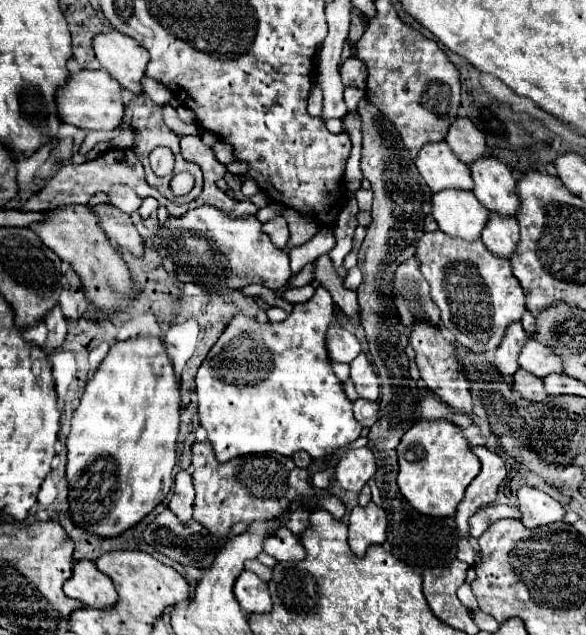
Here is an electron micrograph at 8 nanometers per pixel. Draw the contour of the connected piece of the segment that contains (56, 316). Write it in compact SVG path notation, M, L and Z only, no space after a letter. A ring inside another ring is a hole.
M55 307L51 311L51 315L47 315L45 325L47 325L47 331L49 331L45 345L49 349L59 349L63 345L63 341L65 341L65 335L67 335L67 323L63 319L61 307Z

